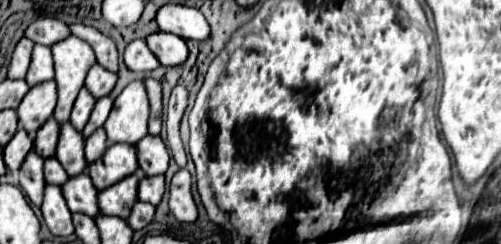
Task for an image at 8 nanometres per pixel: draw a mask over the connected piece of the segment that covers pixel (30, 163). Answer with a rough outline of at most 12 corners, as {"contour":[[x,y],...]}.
{"contour":[[32,153],[18,177],[22,191],[38,207],[44,195],[44,159]]}

